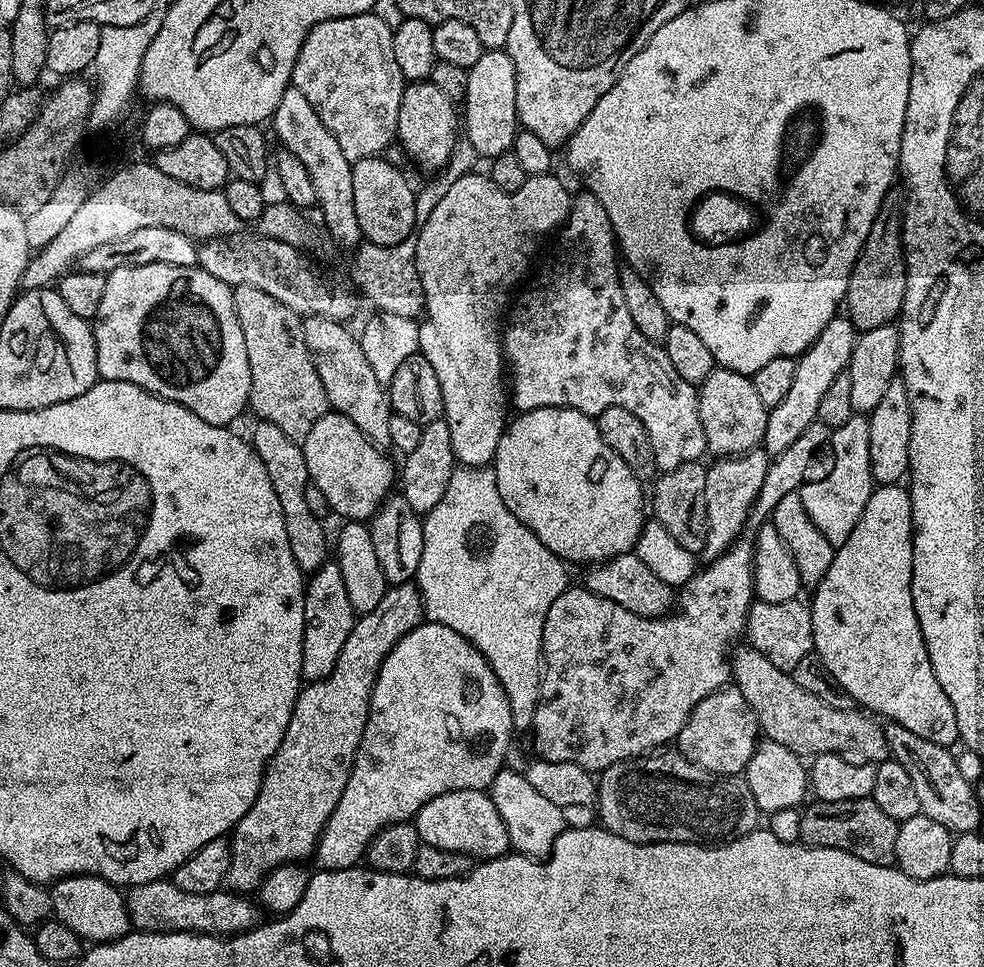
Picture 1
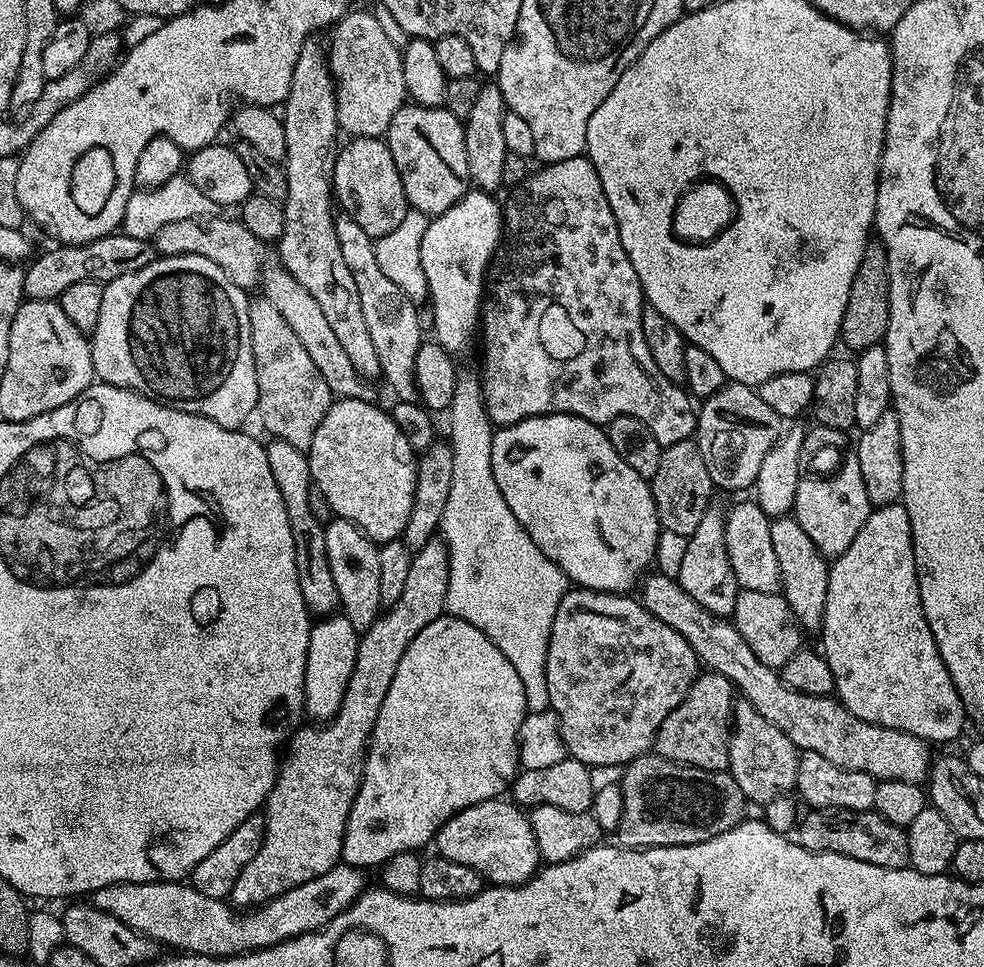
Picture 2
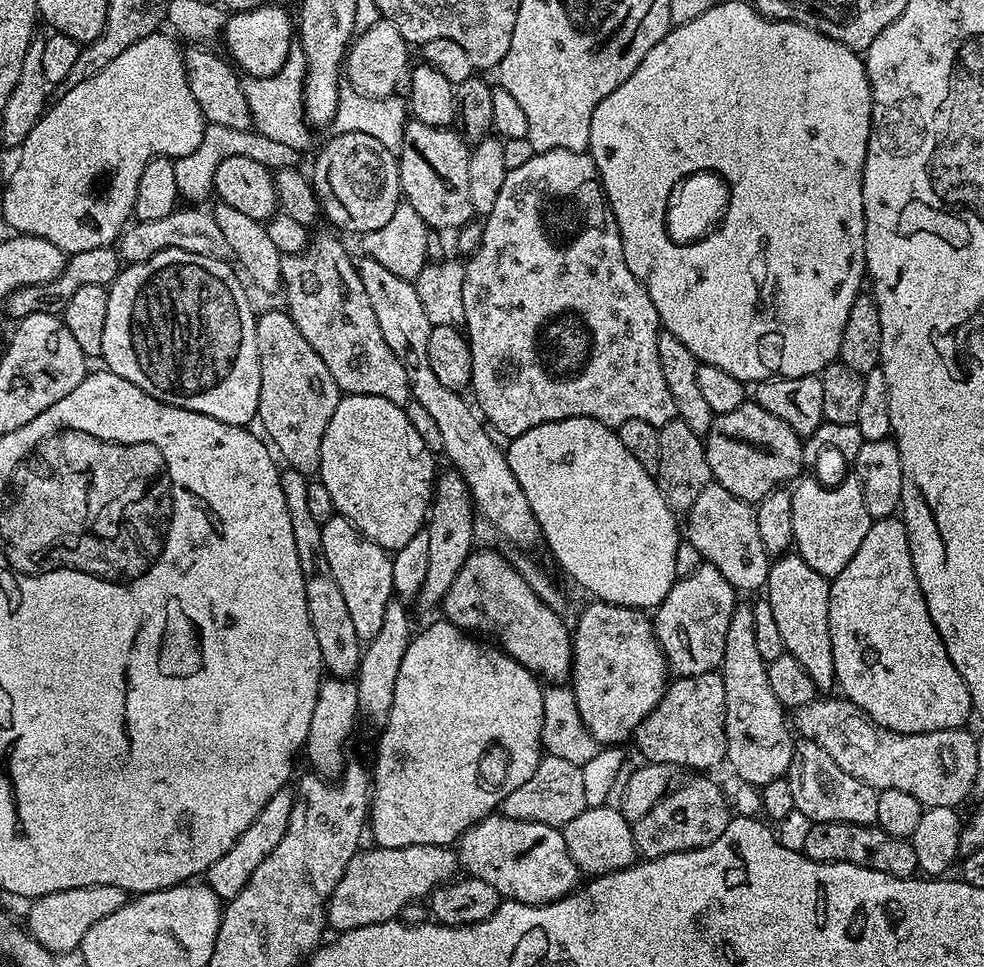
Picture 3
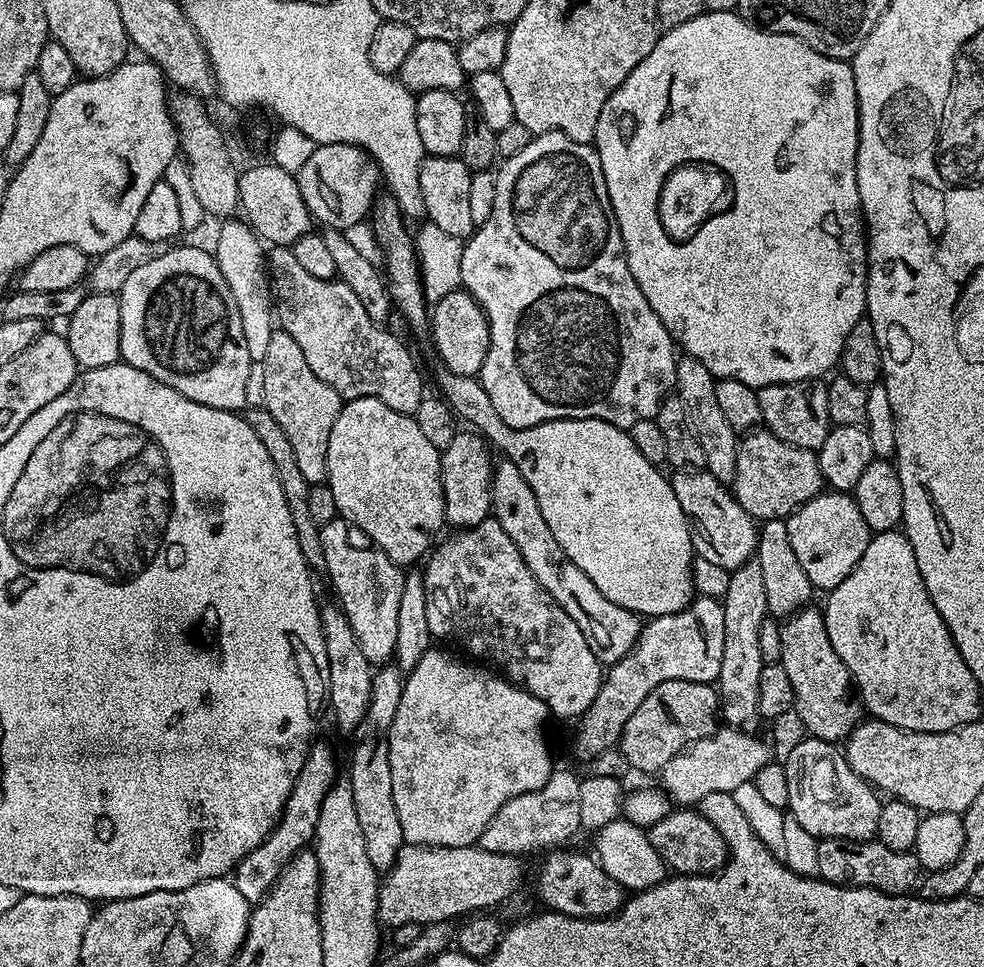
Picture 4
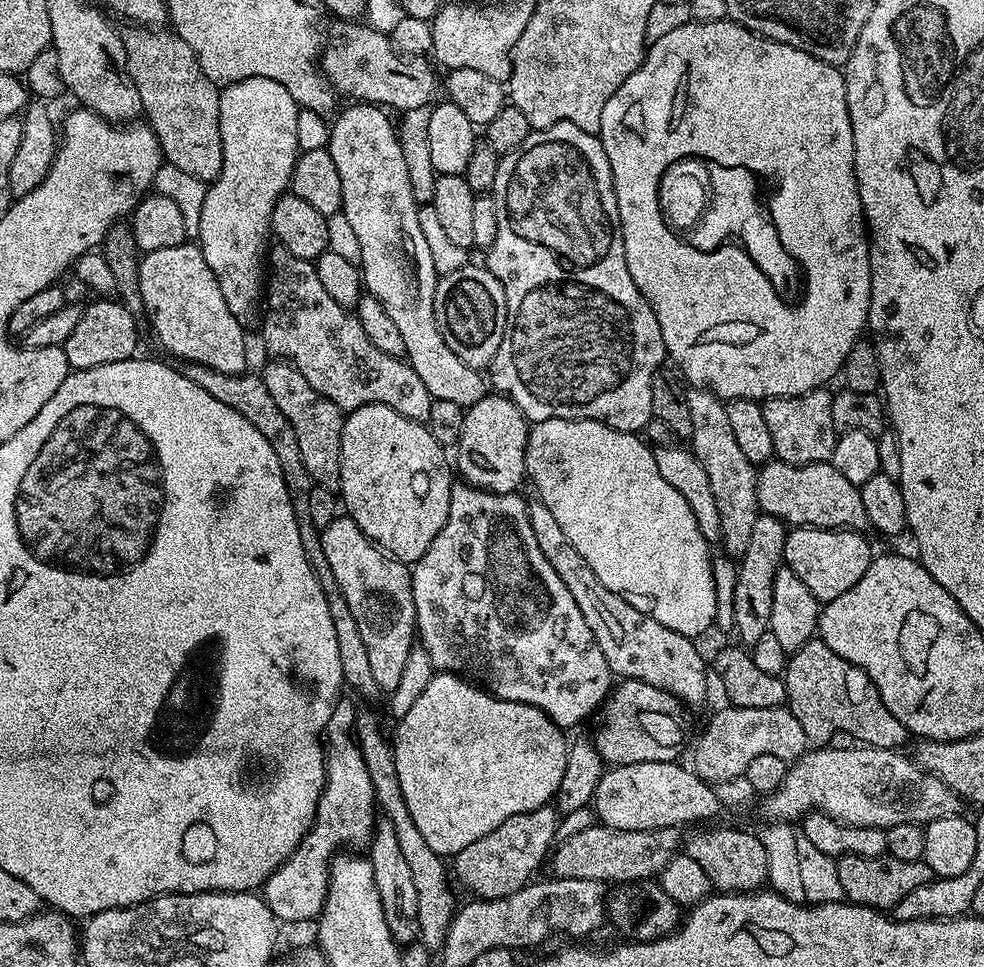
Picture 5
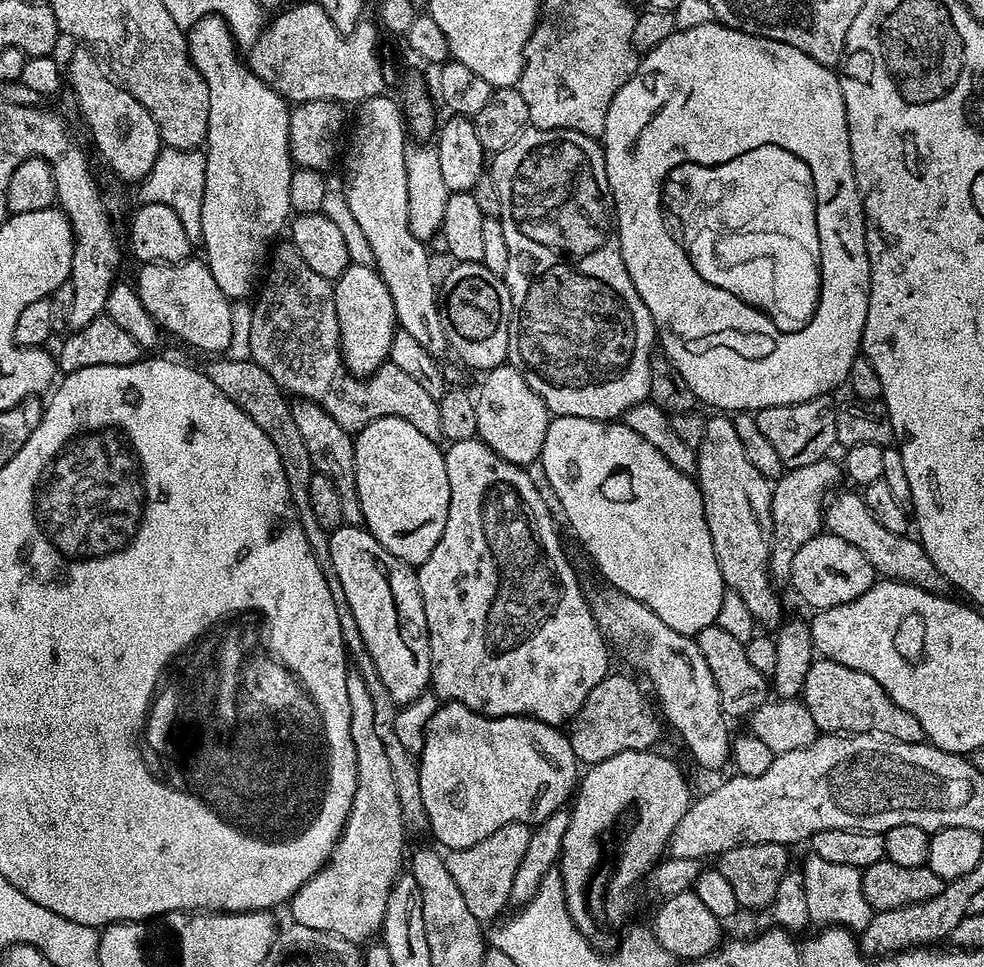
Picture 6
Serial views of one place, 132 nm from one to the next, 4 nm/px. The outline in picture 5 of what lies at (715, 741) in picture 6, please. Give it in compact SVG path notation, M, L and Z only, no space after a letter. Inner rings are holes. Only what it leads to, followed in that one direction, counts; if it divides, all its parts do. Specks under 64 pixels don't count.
M529 503L528 513L530 526L534 526L534 538L538 538L538 546L542 546L542 554L546 554L550 566L558 570L558 578L566 582L566 590L574 594L574 602L578 602L578 610L582 610L582 618L586 618L586 626L590 626L590 634L594 634L613 677L641 680L650 686L658 686L658 690L677 696L685 706L702 703L708 696L708 672L704 669L699 650L692 645L695 643L689 637L662 626L662 622L643 612L635 603L602 586L586 558L582 558L582 554L569 544L566 534L562 534L562 526L558 526L554 514L550 514L544 504Z

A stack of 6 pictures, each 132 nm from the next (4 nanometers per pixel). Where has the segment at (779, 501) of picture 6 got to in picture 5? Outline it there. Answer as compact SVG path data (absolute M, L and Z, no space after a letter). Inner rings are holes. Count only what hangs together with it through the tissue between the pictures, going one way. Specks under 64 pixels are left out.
M762 514L754 522L750 530L750 542L746 542L746 550L739 557L734 586L734 632L740 635L741 645L751 646L768 631L770 606L774 598L774 574L782 567L785 535L783 520Z

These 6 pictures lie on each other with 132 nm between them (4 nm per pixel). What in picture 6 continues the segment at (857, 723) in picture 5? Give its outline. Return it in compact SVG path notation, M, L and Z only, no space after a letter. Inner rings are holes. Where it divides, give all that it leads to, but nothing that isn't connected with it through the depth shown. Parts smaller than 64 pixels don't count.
M813 659L810 670L806 670L802 699L821 733L871 732L907 744L925 743L926 737L918 718L914 718L910 710L902 710L902 706L894 703L886 690L882 690L882 686L878 686L870 674L862 674L862 670L850 670L850 666L842 666L833 660Z

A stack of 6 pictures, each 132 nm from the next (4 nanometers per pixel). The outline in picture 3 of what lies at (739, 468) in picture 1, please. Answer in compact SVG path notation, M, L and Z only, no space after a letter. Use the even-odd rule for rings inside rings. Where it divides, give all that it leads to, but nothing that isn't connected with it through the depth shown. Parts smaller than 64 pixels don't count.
M701 562L689 576L681 576L664 601L654 609L652 628L673 677L715 672L723 665L726 630L738 603L738 592L722 578L716 567Z

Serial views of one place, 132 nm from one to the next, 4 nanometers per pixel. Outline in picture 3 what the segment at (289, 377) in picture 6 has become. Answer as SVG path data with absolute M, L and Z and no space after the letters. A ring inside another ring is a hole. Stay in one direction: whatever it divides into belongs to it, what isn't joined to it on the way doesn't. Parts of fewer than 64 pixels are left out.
M320 236L317 240L315 237L298 254L281 255L280 265L282 296L288 299L286 310L292 316L294 326L302 330L302 338L306 338L310 346L314 346L318 358L326 362L326 370L334 374L334 382L341 393L386 398L386 402L401 406L407 404L412 395L412 387L410 382L406 382L406 370L402 370L402 362L394 358L394 350L386 346L386 338L382 338L382 330L378 330L378 318L374 318L370 298L366 298L366 286L362 286L362 278L356 273L356 264L348 257L343 242L332 236Z

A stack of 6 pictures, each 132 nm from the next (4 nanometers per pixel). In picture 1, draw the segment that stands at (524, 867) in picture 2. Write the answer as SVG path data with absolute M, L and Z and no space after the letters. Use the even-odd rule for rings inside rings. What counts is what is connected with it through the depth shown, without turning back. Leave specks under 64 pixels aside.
M454 790L430 798L414 817L414 825L421 844L438 846L438 850L450 850L466 854L477 861L499 860L510 852L506 822L498 814L491 795L484 790Z

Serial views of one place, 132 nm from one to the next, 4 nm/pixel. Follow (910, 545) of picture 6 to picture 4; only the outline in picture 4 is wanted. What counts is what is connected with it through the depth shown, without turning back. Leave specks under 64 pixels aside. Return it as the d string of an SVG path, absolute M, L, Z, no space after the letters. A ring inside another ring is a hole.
M753 430L739 441L736 450L736 476L730 485L736 500L752 515L753 520L784 520L796 509L820 495L825 487L822 470L818 466L816 452L798 446L790 446L790 442L782 442L776 435L767 430Z

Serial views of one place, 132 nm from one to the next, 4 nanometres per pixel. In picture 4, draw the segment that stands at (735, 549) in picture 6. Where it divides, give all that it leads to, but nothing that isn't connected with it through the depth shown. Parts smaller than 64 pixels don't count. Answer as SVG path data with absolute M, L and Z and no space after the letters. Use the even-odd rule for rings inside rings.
M684 354L677 359L674 392L686 406L686 414L688 415L689 422L692 424L694 434L698 438L698 442L702 442L704 468L711 474L711 476L728 486L731 485L733 478L736 476L738 434L734 429L732 429L730 422L726 422L726 414L722 414L722 406L718 406L718 397L714 394L716 382L717 377L712 376L710 374L710 370L706 370L706 366L702 366L702 362L698 362L698 358Z

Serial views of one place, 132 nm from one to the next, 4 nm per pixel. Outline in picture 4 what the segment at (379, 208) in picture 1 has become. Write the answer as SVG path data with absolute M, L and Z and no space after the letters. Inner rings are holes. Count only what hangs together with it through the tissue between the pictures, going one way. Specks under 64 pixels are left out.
M317 144L295 177L313 221L321 220L328 230L365 223L378 199L376 191L382 188L380 165L358 144Z

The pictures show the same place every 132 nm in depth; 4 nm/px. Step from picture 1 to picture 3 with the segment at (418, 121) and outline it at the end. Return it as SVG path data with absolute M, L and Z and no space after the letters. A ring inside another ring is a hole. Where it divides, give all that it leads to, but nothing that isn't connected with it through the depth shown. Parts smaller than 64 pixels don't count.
M409 119L404 125L402 142L398 149L398 159L400 161L400 190L403 199L414 210L418 210L418 218L427 224L429 229L440 232L455 233L466 225L473 223L476 211L470 202L470 158L468 153L470 145L459 131L452 128L435 128L426 126L422 122Z

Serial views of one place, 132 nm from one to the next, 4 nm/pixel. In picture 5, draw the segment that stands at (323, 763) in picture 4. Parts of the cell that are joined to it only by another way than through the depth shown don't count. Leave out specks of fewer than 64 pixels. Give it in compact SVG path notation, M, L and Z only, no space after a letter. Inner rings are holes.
M344 698L337 699L328 724L322 733L322 747L324 749L324 793L316 807L316 817L312 819L312 827L302 838L302 842L290 855L268 875L262 885L264 901L276 915L277 921L288 924L304 924L307 920L315 921L324 908L328 893L328 867L334 857L341 851L343 844L367 845L376 831L378 819L378 805L374 792L374 782L370 780L370 773L366 770L366 762L362 762L362 750L356 745L356 718L358 708Z

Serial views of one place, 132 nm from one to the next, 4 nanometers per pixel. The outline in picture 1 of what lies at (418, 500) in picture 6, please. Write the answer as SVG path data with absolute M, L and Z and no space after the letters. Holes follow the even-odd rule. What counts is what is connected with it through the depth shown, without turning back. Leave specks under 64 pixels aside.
M330 410L322 418L318 418L318 422L314 422L314 427L310 429L310 434L306 434L306 438L302 441L302 447L309 481L314 486L318 486L322 494L326 494L329 509L335 515L337 512L338 515L345 516L343 518L345 521L371 521L373 514L388 499L397 483L397 469L395 467L392 469L391 462L384 457L385 453L375 444L370 443L366 434L362 434L362 430L358 430L358 426L354 426L354 422L350 422L350 418L346 418L340 412Z

